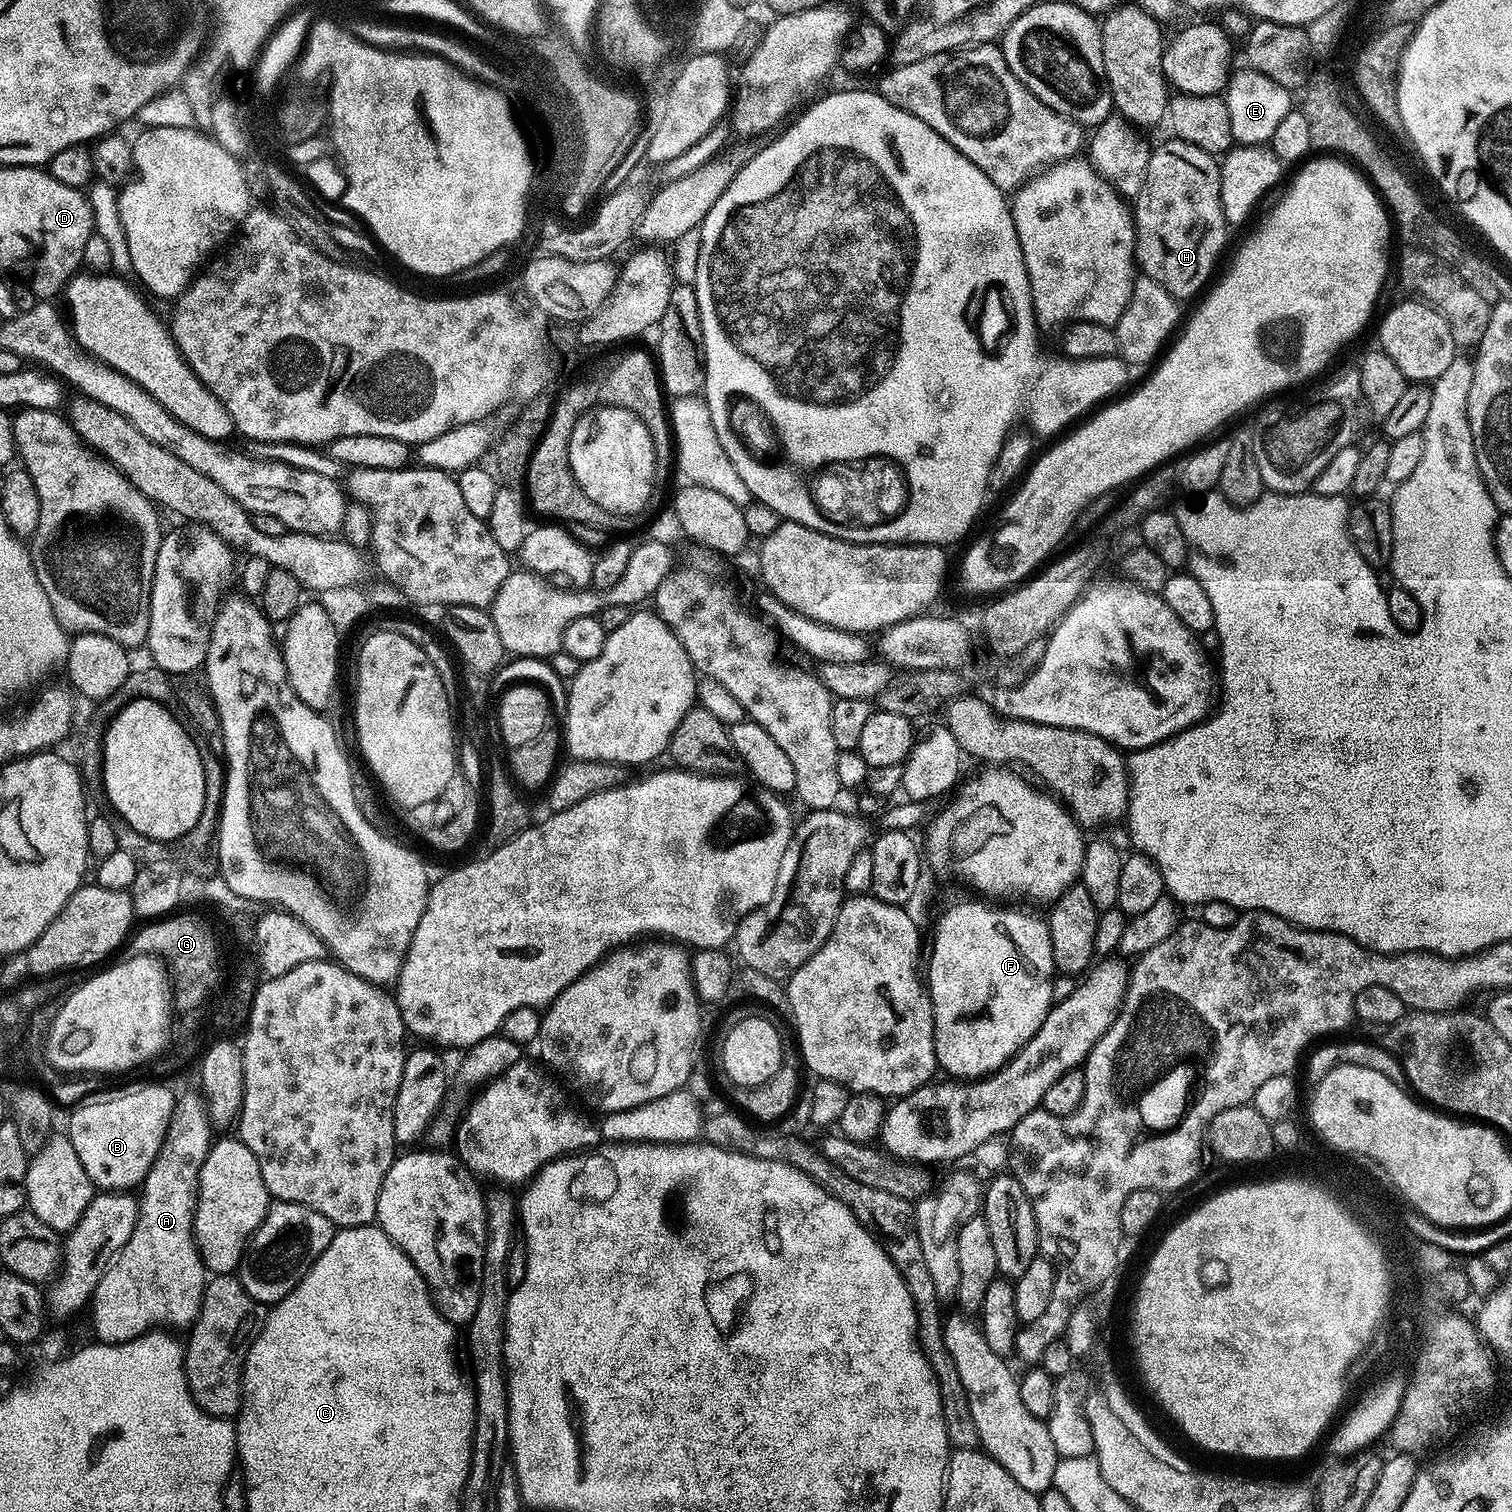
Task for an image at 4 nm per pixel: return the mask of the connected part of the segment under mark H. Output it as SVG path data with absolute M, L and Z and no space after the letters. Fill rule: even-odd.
M1175 138L1169 141L1169 144L1158 145L1149 155L1146 182L1134 198L1134 204L1136 204L1136 208L1134 206L1135 263L1143 275L1161 284L1172 296L1183 298L1183 296L1197 295L1196 297L1199 297L1205 291L1209 281L1213 279L1212 271L1215 270L1216 263L1219 262L1220 255L1228 244L1230 225L1222 210L1220 164L1213 153L1198 150L1198 146L1190 146Z

